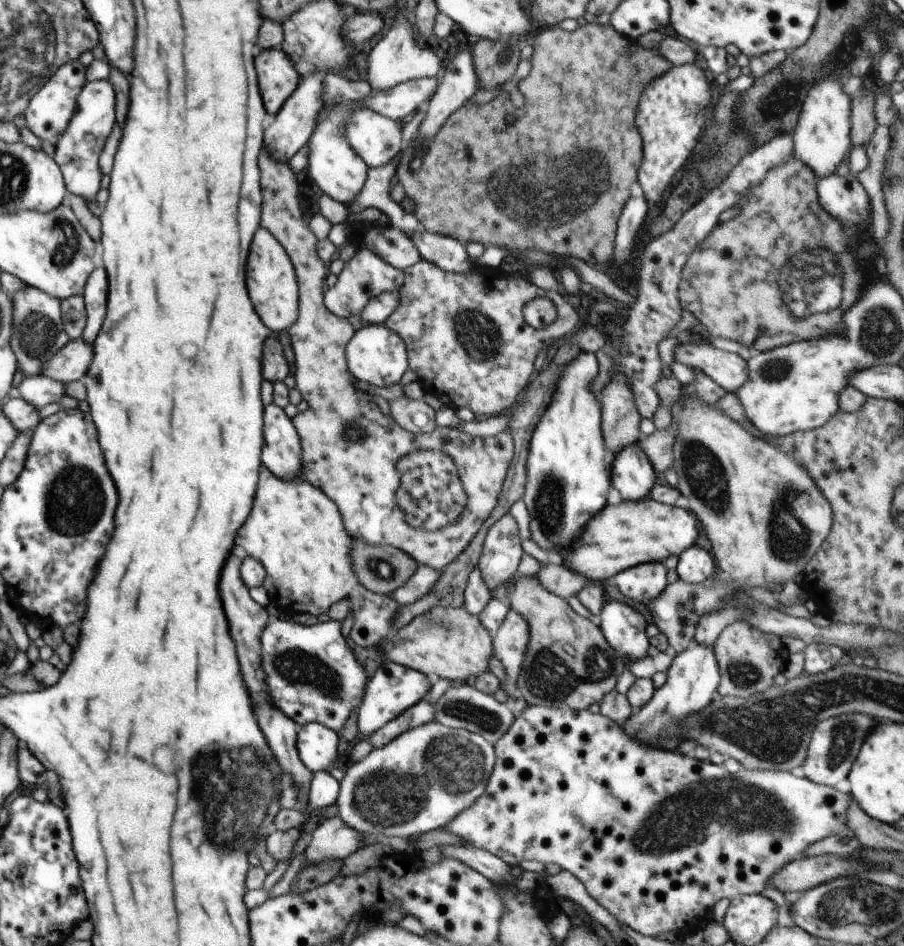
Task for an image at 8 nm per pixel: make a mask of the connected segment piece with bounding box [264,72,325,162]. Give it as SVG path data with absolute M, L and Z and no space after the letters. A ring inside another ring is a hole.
M312 72L304 76L296 90L284 102L280 112L274 116L274 122L264 130L264 144L270 156L276 162L289 162L289 160L310 140L316 132L318 112L324 108L324 80L320 72Z

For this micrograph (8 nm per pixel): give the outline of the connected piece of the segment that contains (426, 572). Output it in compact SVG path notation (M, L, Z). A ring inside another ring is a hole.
M418 565L418 570L410 576L410 580L402 588L394 590L391 597L401 606L416 604L428 592L432 592L434 584L440 580L440 574L442 574L442 570L434 570L429 566Z

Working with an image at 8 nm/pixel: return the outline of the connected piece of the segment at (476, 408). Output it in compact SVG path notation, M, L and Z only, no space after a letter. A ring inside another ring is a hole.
M420 259L416 264L403 270L405 280L403 284L398 288L400 290L400 304L398 308L392 312L392 314L386 319L384 325L388 330L396 332L398 336L406 344L409 368L412 372L416 372L421 381L423 390L428 394L434 394L445 404L448 404L454 409L457 408L470 408L476 416L498 416L502 414L508 414L511 409L516 405L521 395L524 393L525 388L529 384L529 381L535 376L534 362L538 354L544 348L550 348L552 344L564 336L573 334L580 328L580 321L576 305L573 301L557 291L542 289L530 282L529 278L513 279L512 276L504 274L504 271L498 270L498 268L482 267L480 263L476 262L471 270L468 272L456 273L442 270L440 267L428 262L428 260ZM538 297L546 297L552 300L554 306L556 306L557 314L556 320L546 326L546 328L532 328L529 324L526 324L524 318L524 305L528 304L529 300L536 300Z

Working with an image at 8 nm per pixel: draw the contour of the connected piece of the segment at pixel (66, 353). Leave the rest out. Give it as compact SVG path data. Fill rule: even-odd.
M80 336L52 355L50 362L42 364L42 375L64 383L81 380L88 372L94 356L92 344L86 344Z

